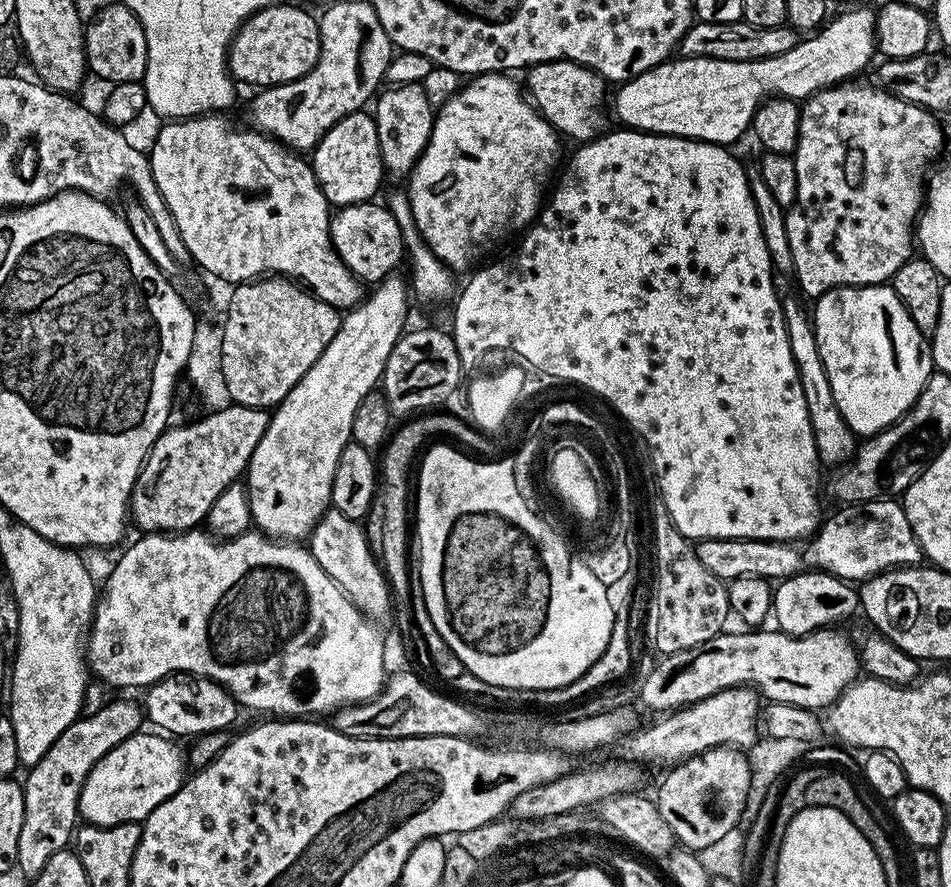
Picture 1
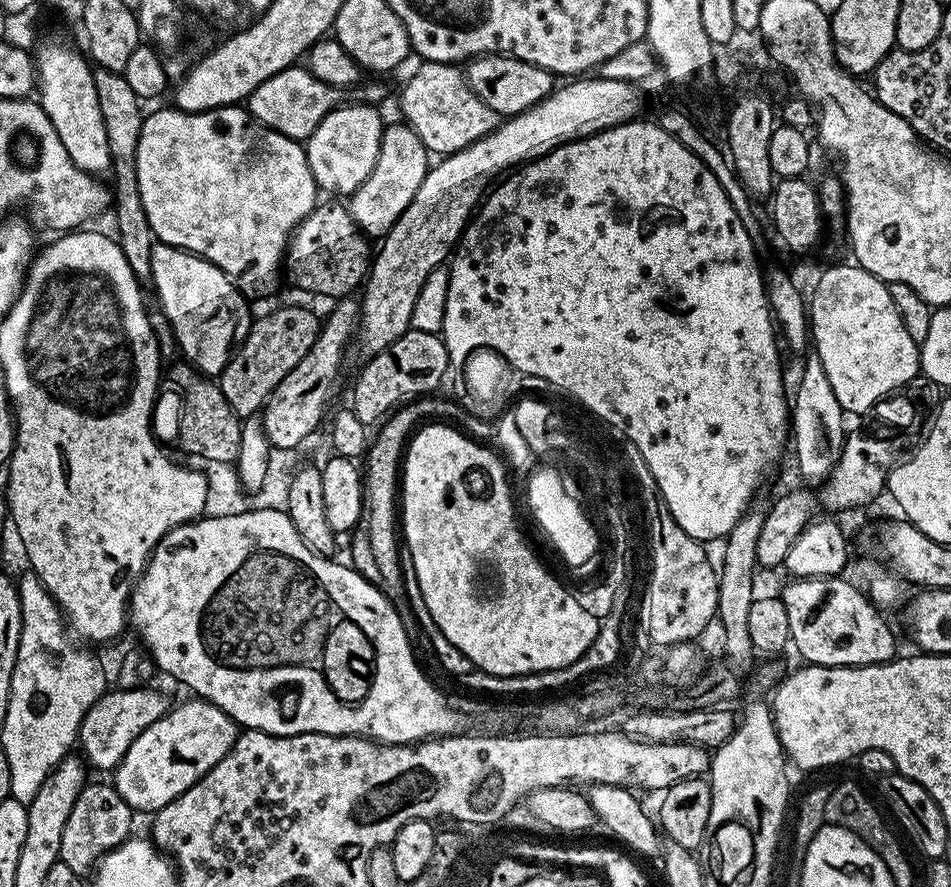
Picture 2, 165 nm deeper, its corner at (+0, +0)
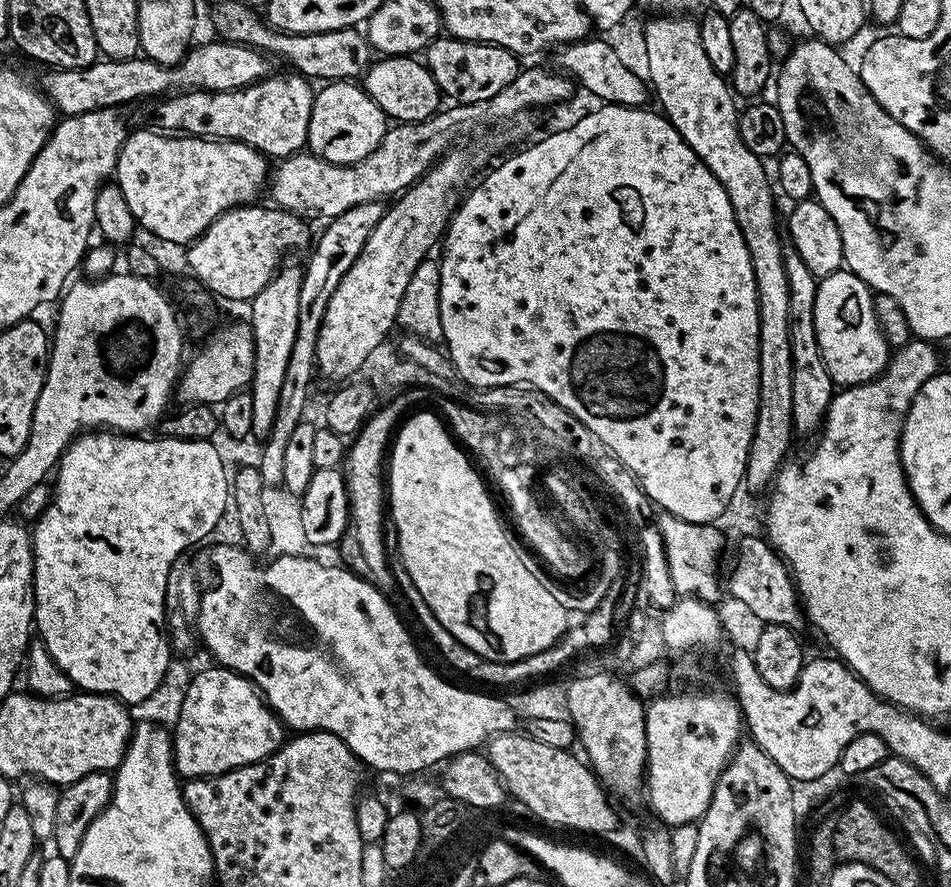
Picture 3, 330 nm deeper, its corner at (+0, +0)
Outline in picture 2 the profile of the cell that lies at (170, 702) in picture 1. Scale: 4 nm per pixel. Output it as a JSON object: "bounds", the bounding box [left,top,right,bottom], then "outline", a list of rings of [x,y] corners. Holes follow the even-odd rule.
{"bounds":[78,686,170,773],"outline":[[[152,686],[142,688],[126,688],[123,690],[108,690],[82,718],[78,748],[89,769],[97,768],[100,772],[111,773],[122,762],[124,750],[132,745],[134,738],[142,734],[158,718],[168,715],[170,703],[160,692],[155,692]]]}

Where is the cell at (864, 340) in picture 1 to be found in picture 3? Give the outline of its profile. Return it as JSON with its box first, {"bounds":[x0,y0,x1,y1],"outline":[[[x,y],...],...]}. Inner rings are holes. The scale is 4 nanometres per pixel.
{"bounds":[814,270,890,388],"outline":[[[841,270],[823,277],[816,286],[814,302],[814,326],[818,334],[818,346],[822,354],[822,362],[826,362],[826,370],[830,374],[833,385],[852,388],[856,384],[865,384],[876,379],[888,366],[890,349],[882,330],[878,326],[878,318],[874,314],[873,291],[862,278],[852,272]]]}

